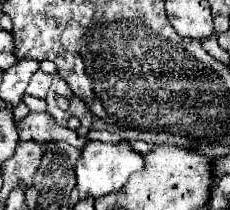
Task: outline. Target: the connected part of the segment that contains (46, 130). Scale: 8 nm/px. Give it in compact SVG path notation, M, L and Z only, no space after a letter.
M29 112L29 114L17 124L17 130L19 130L21 142L29 142L29 140L41 142L41 140L47 140L47 138L53 138L53 140L57 140L57 142L67 142L67 144L75 146L77 150L83 150L85 142L89 142L87 136L79 136L77 132L59 126L47 112L45 112L45 114Z

